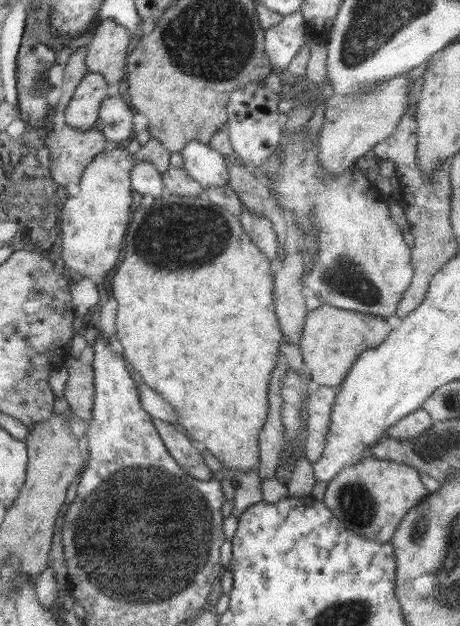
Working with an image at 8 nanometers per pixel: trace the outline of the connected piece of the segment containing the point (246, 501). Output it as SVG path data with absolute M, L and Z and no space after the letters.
M223 468L221 471L225 478L229 478L235 485L234 509L235 518L241 518L241 514L252 504L257 504L265 499L259 480L258 470L253 472L241 472Z

